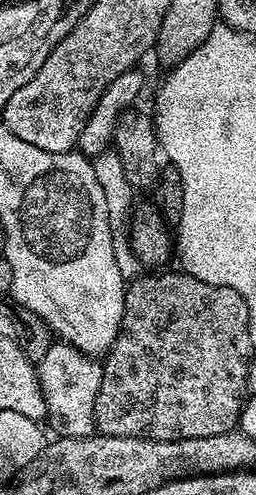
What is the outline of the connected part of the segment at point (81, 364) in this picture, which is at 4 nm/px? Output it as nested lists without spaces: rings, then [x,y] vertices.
[[[53,343],[45,359],[37,362],[39,386],[45,399],[46,424],[60,437],[90,437],[96,432],[95,404],[103,378],[103,366],[94,357],[77,351],[72,345]]]

